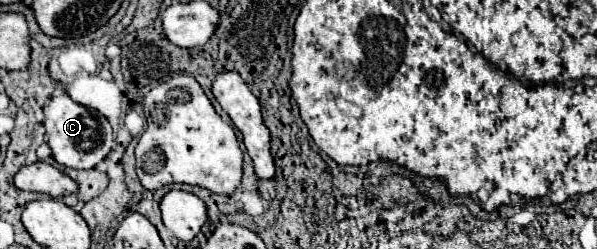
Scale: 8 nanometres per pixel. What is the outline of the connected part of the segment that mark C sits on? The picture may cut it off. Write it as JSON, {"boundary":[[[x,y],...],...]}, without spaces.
{"boundary":[[[67,94],[51,98],[43,110],[45,110],[43,126],[47,130],[47,144],[57,164],[75,170],[91,170],[111,152],[115,140],[113,128],[105,116],[99,116],[99,112],[83,108],[81,104],[73,102]]]}

